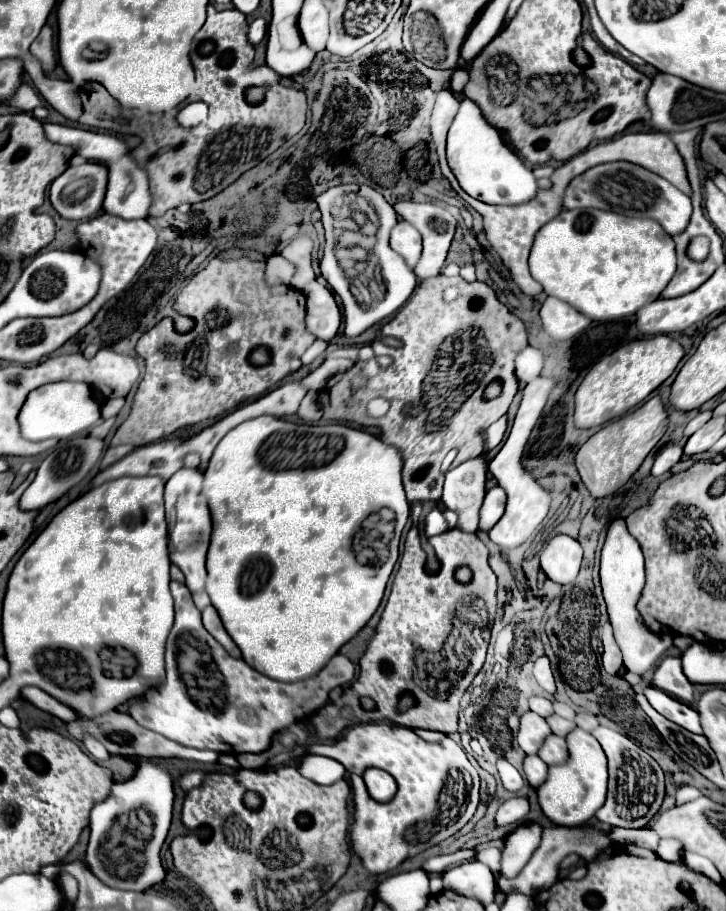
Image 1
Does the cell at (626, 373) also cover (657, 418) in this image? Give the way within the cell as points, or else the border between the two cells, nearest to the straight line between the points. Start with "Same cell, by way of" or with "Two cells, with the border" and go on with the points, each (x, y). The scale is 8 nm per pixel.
Two cells, with the border (602, 427), (609, 421), (620, 419), (629, 411), (633, 411), (643, 401), (656, 393)

